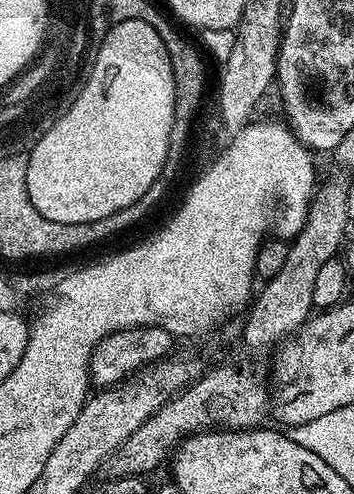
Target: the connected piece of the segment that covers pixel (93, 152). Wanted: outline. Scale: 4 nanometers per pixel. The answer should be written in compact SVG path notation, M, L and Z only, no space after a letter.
M125 19L121 23L117 23L107 31L104 41L96 53L91 74L83 85L79 97L30 149L27 157L27 190L33 207L37 207L37 211L41 211L41 215L45 215L45 219L53 219L53 223L61 223L62 225L89 223L97 219L105 219L109 215L129 207L137 199L141 199L141 195L152 192L156 187L155 180L165 171L165 166L169 161L167 152L173 148L171 129L174 125L175 84L173 83L173 71L169 63L169 55L165 51L165 43L161 39L161 35L157 35L153 26L141 19Z

